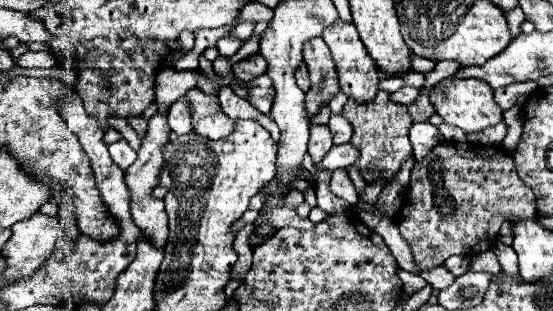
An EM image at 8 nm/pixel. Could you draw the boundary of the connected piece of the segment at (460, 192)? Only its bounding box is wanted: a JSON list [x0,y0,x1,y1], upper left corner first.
[398,143,536,271]

